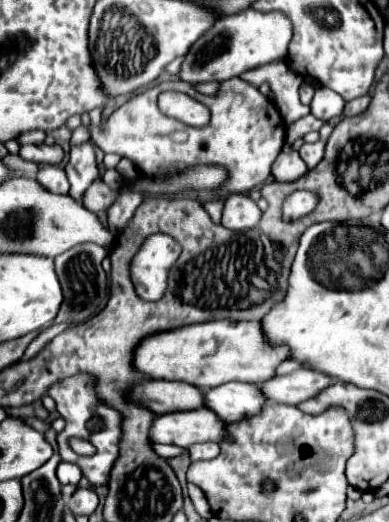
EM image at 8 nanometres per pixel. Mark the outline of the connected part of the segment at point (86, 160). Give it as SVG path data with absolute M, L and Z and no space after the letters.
M85 142L81 146L71 146L69 152L69 164L65 166L71 190L69 194L75 200L83 200L85 190L91 186L91 182L97 178L97 162L95 162L95 146L93 142Z

